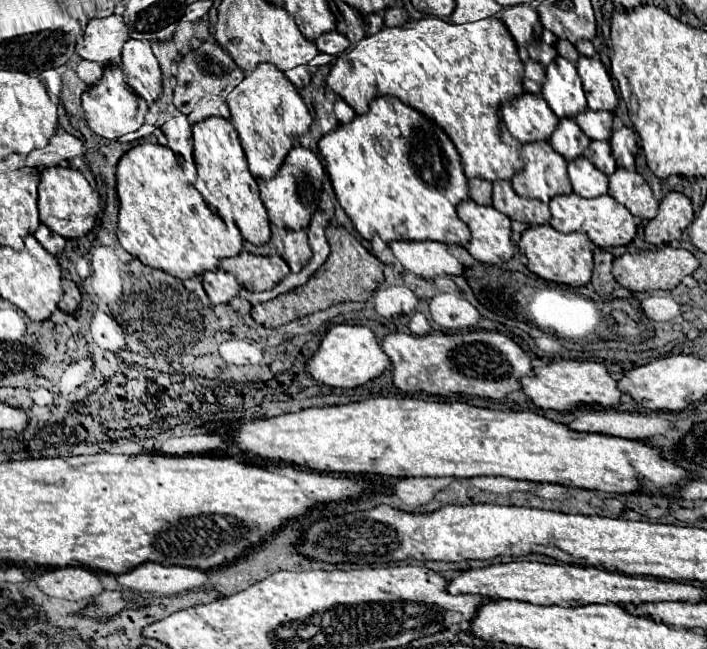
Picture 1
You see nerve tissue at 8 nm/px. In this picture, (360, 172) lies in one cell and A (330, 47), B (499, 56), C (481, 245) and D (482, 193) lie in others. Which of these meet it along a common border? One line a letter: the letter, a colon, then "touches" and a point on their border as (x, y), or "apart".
A: apart
B: touches (428, 118)
C: touches (462, 220)
D: touches (468, 188)

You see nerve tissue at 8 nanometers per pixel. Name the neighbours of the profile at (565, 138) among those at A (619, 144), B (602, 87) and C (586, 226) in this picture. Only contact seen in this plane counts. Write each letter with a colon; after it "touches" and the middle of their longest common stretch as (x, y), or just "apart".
A: apart
B: apart
C: apart

